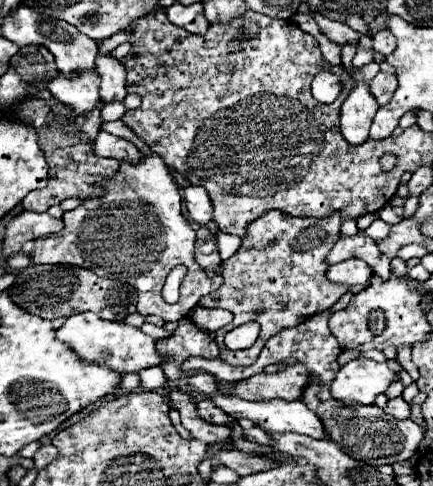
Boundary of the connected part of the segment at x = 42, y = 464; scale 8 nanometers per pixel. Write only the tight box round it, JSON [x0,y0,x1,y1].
[35,444,57,470]

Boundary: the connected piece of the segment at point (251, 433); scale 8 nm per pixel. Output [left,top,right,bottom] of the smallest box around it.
[245,426,273,446]

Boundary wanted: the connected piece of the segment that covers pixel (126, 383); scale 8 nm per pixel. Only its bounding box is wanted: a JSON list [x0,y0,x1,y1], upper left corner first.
[115,374,139,396]

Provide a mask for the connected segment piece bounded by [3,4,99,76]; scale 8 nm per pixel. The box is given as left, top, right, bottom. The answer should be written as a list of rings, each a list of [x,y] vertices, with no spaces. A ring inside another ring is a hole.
[[[19,4],[13,16],[9,16],[3,24],[3,36],[13,40],[17,46],[27,46],[27,44],[41,44],[51,50],[55,56],[57,68],[63,76],[71,76],[73,72],[93,72],[95,70],[95,56],[97,56],[97,42],[89,40],[89,36],[81,34],[77,28],[63,20],[43,20],[37,12],[29,10],[25,4]]]

